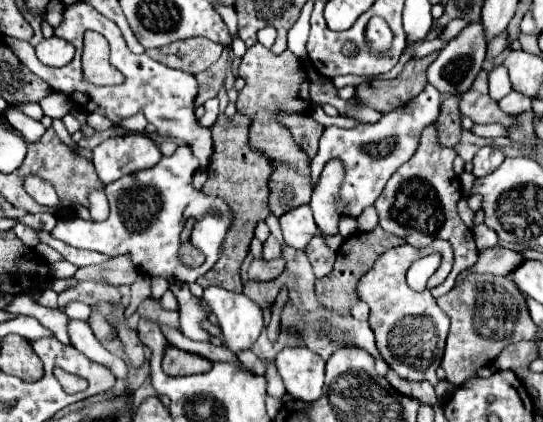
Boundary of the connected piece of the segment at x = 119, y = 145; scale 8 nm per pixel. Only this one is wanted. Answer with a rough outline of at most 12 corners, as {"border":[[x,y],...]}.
{"border":[[133,132],[93,150],[103,184],[155,166],[155,140]]}

